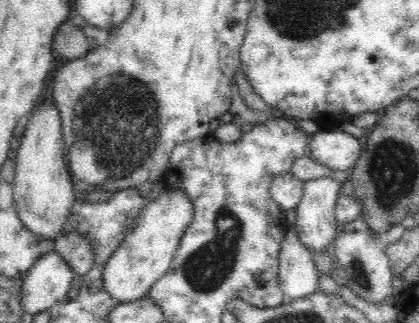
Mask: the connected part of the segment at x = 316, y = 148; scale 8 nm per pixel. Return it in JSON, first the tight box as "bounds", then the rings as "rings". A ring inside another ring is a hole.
{"bounds":[307,128,361,171],"rings":[[[337,128],[309,135],[307,155],[331,169],[349,171],[361,155],[361,142]]]}

